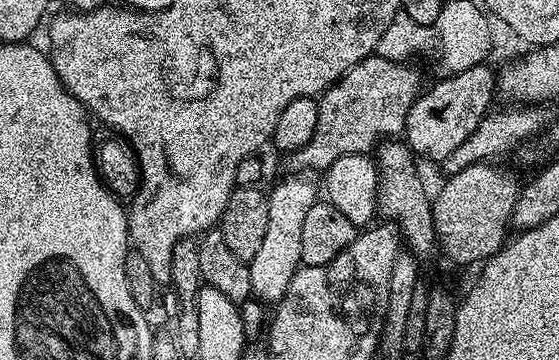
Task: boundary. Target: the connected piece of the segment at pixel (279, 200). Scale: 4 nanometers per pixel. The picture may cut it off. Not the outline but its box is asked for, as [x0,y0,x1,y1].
[247,175,318,307]

